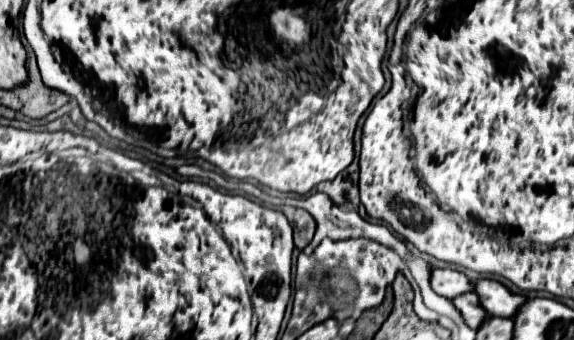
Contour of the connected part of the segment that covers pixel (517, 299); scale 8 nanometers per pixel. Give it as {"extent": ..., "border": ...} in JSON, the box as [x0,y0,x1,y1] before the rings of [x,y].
{"extent":[476,280,528,318],"border":[[[478,280],[476,294],[480,296],[480,302],[486,312],[500,318],[512,318],[512,314],[516,314],[516,310],[528,300],[522,294],[510,292],[504,284],[496,280]]]}

